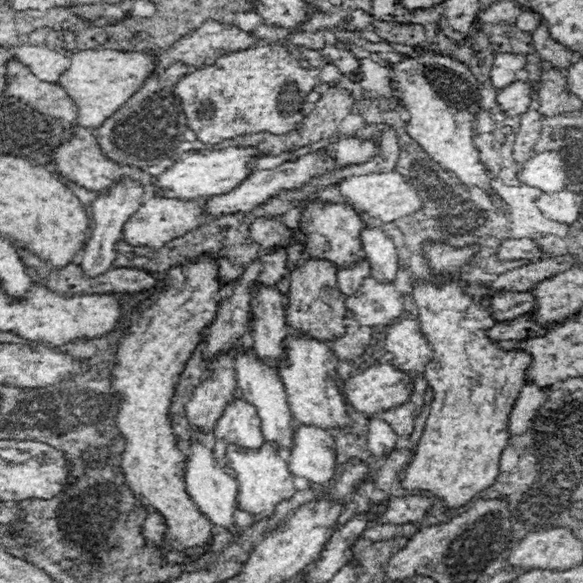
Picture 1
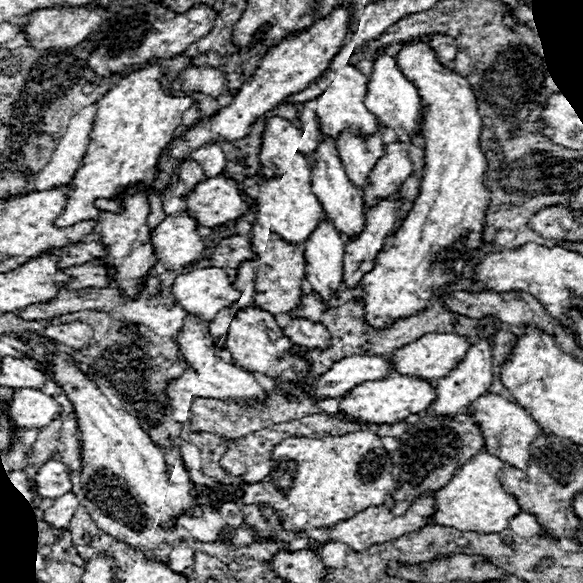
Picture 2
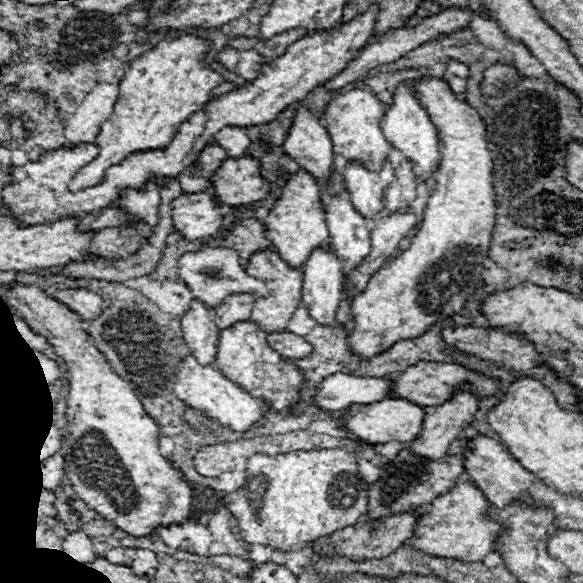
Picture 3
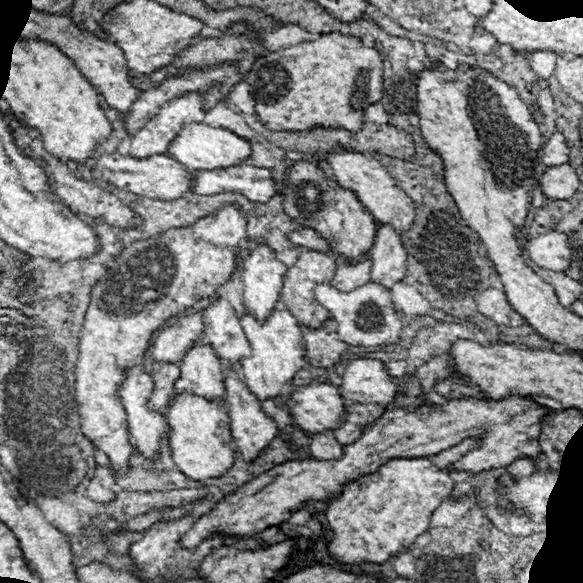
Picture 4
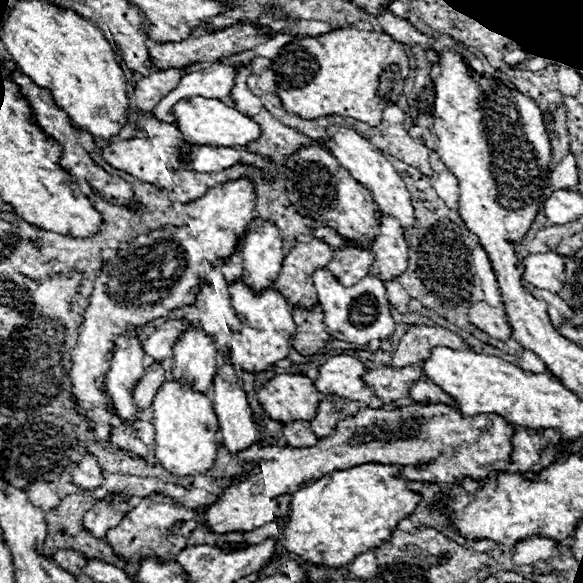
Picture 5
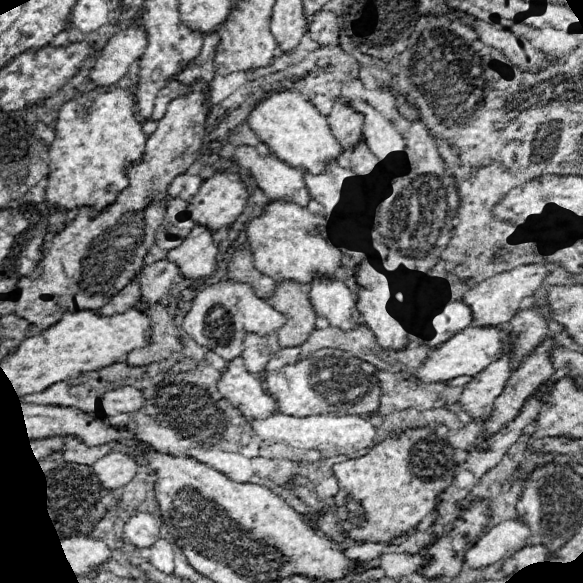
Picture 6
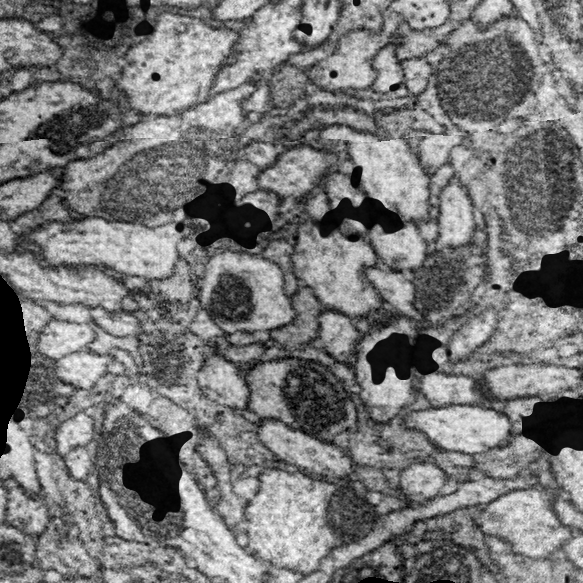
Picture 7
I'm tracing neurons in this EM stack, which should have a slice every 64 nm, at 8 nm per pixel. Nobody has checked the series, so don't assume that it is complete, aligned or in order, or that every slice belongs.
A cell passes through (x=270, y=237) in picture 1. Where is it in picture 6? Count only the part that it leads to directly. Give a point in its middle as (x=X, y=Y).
(x=289, y=356)

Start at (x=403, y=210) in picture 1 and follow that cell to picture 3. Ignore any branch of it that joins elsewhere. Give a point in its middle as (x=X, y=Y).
(x=208, y=389)

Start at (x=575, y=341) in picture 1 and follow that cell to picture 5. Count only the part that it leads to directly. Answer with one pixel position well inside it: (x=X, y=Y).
(x=451, y=444)

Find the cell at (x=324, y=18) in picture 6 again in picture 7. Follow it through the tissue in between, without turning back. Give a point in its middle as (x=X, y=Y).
(x=418, y=72)

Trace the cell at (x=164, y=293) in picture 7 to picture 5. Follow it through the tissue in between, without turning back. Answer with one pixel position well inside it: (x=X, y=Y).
(x=416, y=343)

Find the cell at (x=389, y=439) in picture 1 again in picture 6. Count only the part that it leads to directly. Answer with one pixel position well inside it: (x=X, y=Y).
(x=185, y=186)

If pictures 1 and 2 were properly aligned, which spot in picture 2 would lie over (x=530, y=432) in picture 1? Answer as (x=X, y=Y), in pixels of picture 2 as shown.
(x=58, y=149)

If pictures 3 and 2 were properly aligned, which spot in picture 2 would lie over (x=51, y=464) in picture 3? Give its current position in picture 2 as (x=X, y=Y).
(x=65, y=501)

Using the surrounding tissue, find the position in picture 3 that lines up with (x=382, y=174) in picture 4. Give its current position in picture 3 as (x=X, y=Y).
(x=219, y=421)

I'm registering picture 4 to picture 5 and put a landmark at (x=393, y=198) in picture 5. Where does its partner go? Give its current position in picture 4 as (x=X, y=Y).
(x=385, y=196)

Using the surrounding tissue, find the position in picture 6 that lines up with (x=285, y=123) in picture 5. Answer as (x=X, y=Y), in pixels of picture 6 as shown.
(x=400, y=405)

